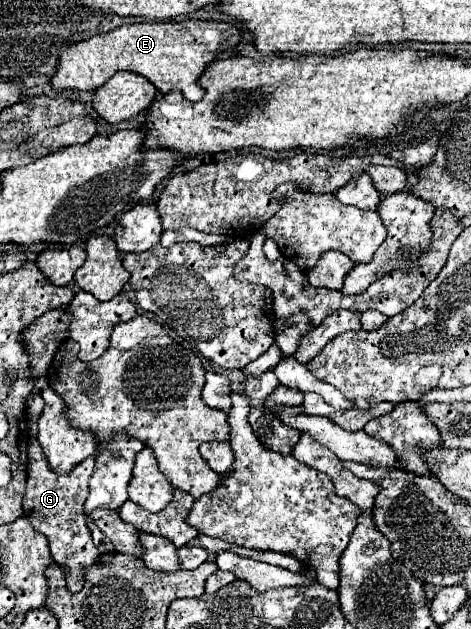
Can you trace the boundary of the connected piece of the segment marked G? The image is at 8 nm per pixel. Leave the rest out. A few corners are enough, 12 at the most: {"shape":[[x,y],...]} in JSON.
{"shape":[[29,444],[25,516],[67,588],[99,558],[83,512],[95,458],[59,476]]}

